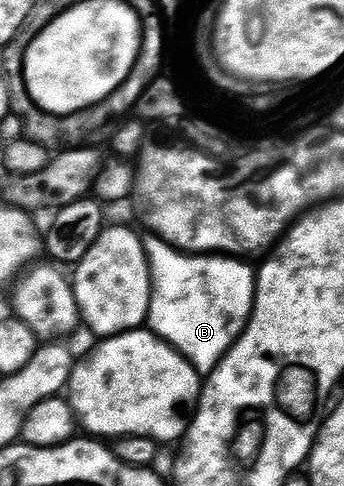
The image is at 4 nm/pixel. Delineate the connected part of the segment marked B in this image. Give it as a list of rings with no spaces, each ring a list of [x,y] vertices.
[[[148,235],[143,238],[144,250],[148,256],[148,269],[152,273],[152,302],[148,308],[147,324],[150,326],[151,332],[157,337],[168,342],[173,349],[177,349],[196,368],[196,372],[201,375],[213,373],[220,365],[220,360],[226,356],[228,350],[235,345],[236,341],[244,333],[244,329],[248,325],[249,319],[252,317],[252,305],[256,301],[256,273],[247,265],[249,263],[244,259],[237,259],[235,256],[229,255],[195,255],[196,257],[187,257],[187,252],[175,249],[173,245],[167,245],[164,240],[155,235]]]

